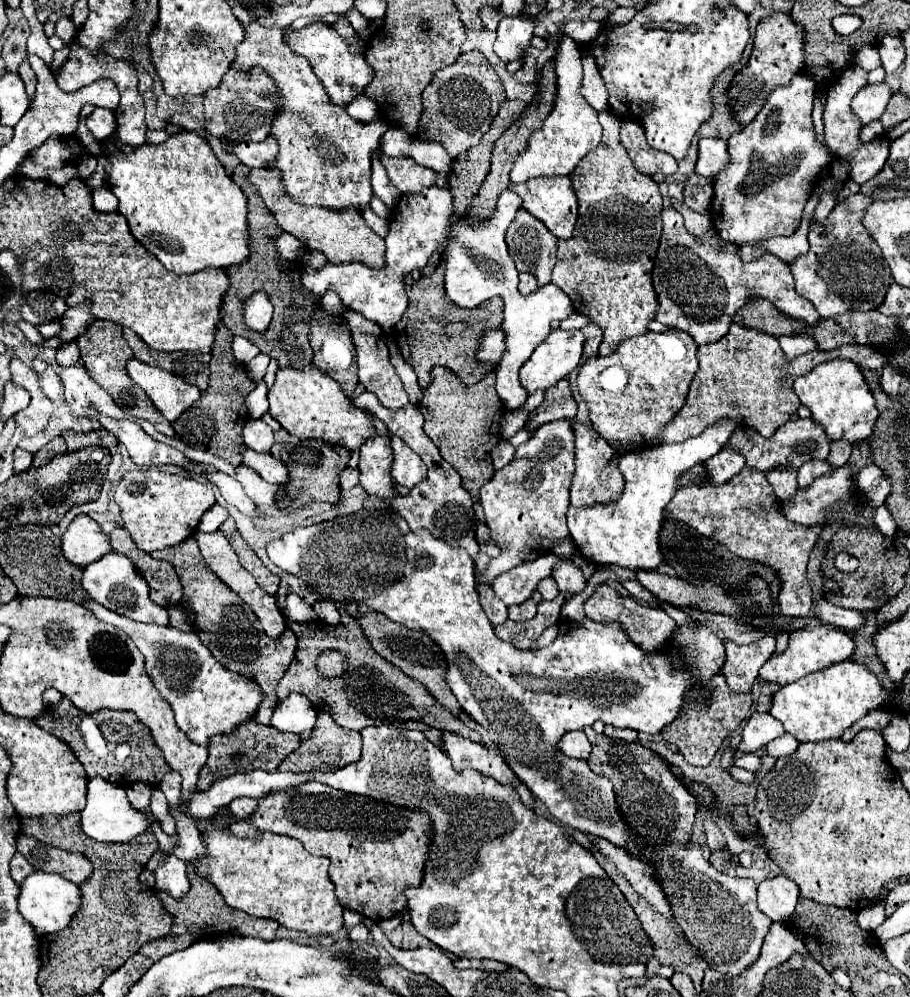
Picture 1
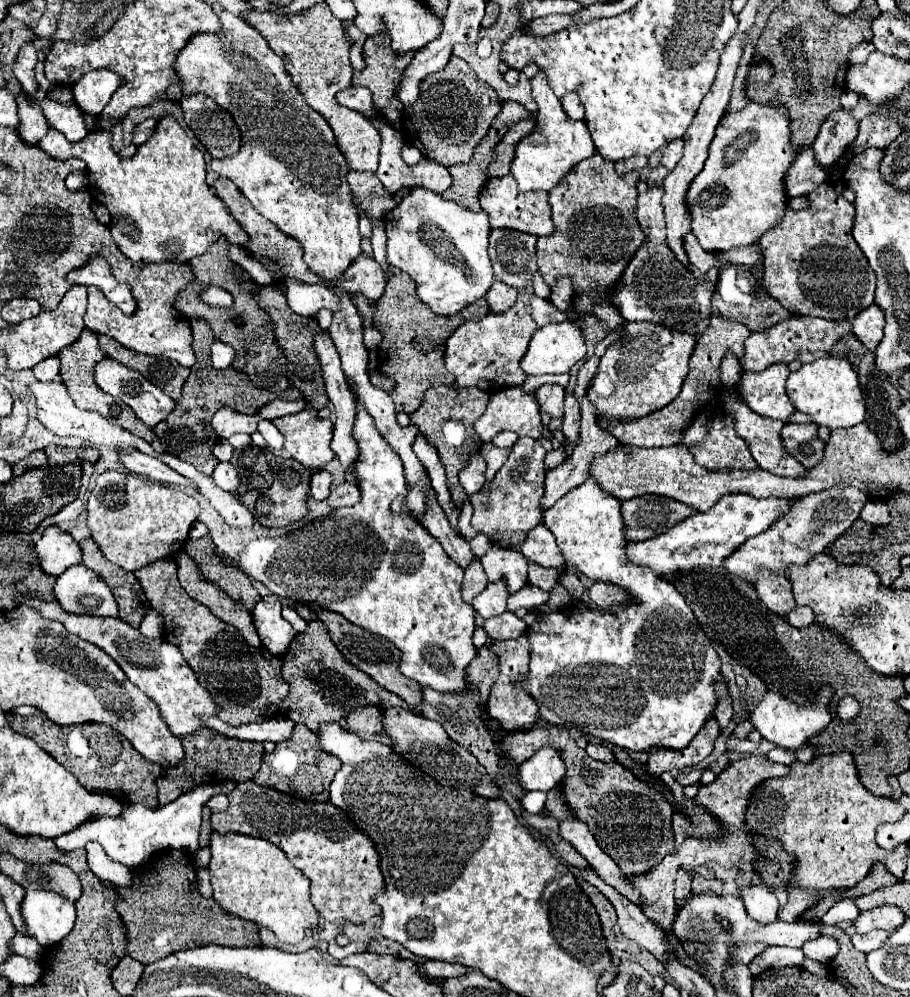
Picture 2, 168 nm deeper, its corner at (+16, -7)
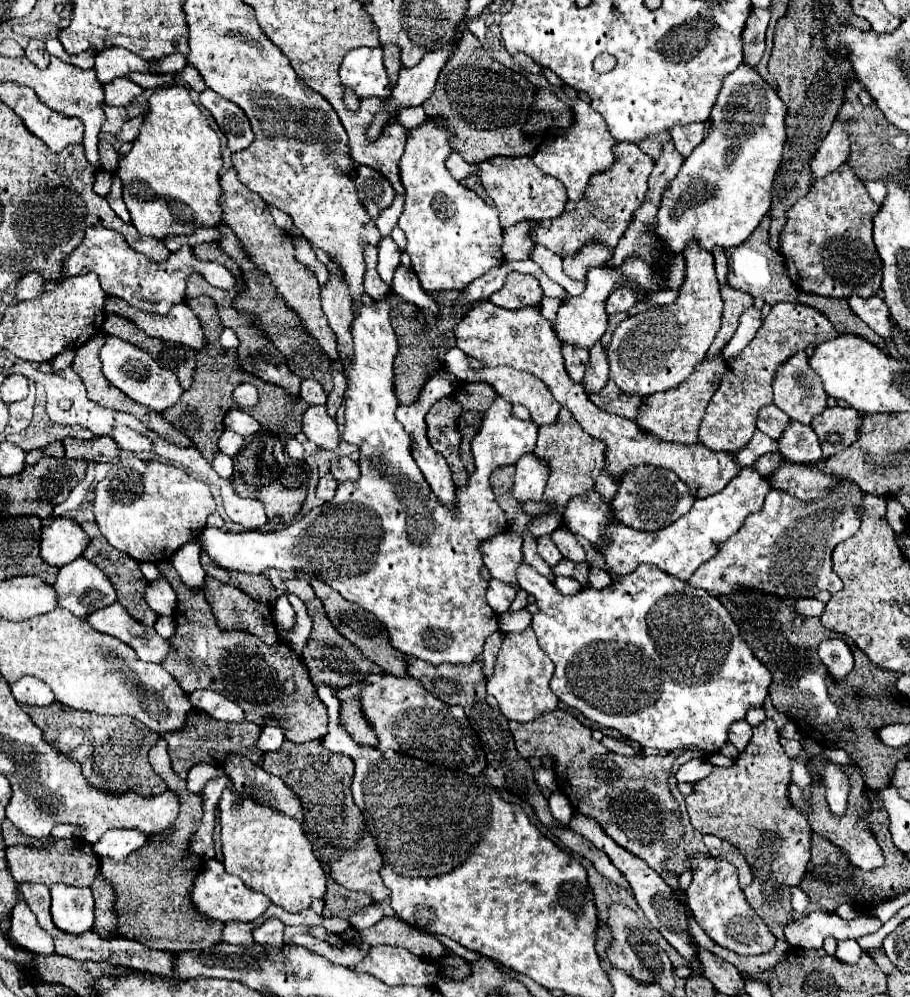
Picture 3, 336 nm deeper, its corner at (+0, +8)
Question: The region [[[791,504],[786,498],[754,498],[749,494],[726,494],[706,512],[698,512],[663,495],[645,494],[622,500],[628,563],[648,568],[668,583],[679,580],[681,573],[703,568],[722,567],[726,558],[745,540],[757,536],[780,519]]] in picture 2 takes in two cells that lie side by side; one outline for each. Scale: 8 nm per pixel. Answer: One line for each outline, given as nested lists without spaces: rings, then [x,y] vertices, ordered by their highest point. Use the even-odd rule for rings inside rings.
[[[726,494],[706,512],[695,511],[670,530],[646,541],[628,541],[625,547],[628,563],[648,568],[656,577],[668,583],[679,580],[681,573],[703,568],[722,567],[726,558],[745,540],[757,536],[780,519],[791,504],[786,498],[754,498],[749,494]]]
[[[645,494],[622,500],[620,513],[626,540],[636,542],[664,534],[695,510],[667,496]]]

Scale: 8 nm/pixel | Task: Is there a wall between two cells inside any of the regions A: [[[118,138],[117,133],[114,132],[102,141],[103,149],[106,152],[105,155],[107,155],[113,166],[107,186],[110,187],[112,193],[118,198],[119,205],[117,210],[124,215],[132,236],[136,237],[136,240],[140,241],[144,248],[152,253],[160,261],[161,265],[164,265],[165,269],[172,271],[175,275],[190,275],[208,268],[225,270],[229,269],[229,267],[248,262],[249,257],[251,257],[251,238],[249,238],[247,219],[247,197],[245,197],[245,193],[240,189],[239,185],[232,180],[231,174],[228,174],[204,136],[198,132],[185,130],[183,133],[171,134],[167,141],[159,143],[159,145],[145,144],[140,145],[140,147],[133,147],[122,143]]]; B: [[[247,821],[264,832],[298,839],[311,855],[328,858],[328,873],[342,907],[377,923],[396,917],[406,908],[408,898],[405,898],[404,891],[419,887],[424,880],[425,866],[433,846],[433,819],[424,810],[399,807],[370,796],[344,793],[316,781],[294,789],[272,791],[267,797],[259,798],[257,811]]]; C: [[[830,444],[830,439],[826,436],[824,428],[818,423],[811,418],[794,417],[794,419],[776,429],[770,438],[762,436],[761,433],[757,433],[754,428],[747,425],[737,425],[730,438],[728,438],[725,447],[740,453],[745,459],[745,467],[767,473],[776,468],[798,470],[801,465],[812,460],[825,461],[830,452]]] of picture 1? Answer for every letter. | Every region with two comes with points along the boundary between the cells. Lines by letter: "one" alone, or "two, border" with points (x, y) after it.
A: one
B: one
C: one

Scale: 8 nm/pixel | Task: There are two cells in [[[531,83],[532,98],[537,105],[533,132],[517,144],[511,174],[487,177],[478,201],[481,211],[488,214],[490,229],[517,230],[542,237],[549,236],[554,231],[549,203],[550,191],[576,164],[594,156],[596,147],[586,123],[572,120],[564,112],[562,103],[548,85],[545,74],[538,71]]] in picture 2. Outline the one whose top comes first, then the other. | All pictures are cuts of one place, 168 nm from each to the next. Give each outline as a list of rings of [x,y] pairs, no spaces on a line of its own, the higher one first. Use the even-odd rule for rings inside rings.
[[[538,71],[531,83],[532,98],[537,105],[537,113],[534,115],[535,127],[529,136],[525,136],[517,144],[511,173],[516,180],[519,193],[536,190],[550,193],[576,164],[594,156],[596,147],[586,123],[572,120],[564,112],[562,103],[548,85],[545,74]]]
[[[512,173],[502,177],[487,177],[478,201],[481,211],[488,214],[490,229],[517,230],[536,237],[549,236],[554,231],[549,192],[536,190],[519,193]]]

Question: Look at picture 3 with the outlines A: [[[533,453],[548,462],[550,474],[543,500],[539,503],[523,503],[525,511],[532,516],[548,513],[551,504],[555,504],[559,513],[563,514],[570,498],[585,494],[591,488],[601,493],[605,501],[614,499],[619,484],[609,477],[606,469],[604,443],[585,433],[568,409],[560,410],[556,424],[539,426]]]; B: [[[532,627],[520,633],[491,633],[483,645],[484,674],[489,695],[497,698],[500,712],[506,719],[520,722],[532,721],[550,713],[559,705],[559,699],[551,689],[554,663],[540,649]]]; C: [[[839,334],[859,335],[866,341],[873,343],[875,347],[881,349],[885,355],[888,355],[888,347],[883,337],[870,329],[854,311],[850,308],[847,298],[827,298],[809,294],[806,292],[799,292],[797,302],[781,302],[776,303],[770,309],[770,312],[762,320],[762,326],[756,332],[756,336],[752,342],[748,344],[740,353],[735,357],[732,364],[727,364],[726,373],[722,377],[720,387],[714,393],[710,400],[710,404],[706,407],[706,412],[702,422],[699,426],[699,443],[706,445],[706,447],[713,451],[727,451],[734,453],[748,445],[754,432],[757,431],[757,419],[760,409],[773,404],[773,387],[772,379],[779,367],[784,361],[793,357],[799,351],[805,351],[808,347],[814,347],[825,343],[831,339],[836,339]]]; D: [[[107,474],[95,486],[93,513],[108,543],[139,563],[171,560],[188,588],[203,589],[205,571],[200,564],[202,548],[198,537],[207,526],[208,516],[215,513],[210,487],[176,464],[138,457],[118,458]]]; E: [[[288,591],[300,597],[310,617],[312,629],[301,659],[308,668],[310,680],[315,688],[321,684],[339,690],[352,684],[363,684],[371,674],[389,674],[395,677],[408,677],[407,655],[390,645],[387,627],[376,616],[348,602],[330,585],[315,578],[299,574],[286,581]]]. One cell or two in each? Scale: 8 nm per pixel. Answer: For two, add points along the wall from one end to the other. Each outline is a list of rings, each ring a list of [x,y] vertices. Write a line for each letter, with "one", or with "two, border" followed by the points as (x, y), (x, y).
A: one
B: two, border (505, 634), (496, 653), (491, 674), (486, 679)
C: two, border (797, 302), (809, 304), (820, 310), (838, 334)
D: two, border (197, 540), (190, 540), (183, 544), (170, 557), (171, 559)
E: two, border (310, 579), (308, 581), (309, 584), (323, 605), (327, 619), (343, 636), (385, 673)

